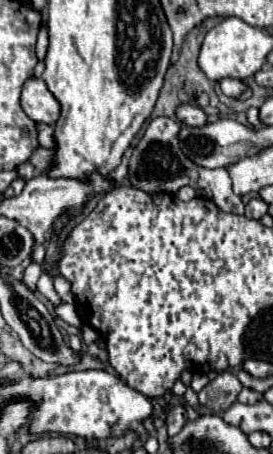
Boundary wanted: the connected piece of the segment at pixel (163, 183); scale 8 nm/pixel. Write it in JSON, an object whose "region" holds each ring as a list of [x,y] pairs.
{"region":[[[165,116],[149,122],[145,134],[137,142],[137,148],[133,148],[133,152],[131,152],[127,184],[131,188],[143,190],[151,196],[153,194],[175,194],[179,188],[191,186],[195,190],[203,190],[203,194],[207,198],[211,198],[219,210],[225,210],[231,214],[243,214],[245,206],[243,206],[241,198],[231,188],[231,178],[229,178],[227,168],[209,170],[209,168],[203,168],[203,166],[197,166],[195,162],[191,162],[185,156],[185,152],[179,148],[179,142],[177,142],[179,130],[181,130],[181,126],[175,120],[165,118]]]}

